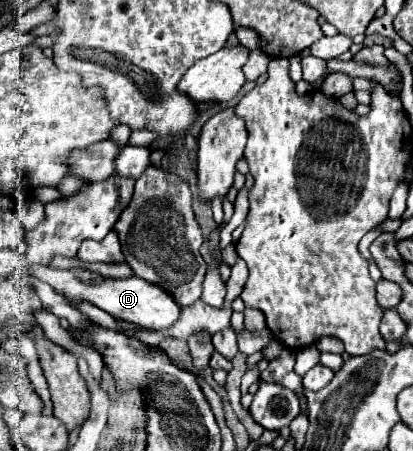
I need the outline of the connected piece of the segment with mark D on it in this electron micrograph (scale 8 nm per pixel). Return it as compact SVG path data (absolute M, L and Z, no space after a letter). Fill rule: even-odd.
M32 266L32 274L50 284L54 288L54 292L66 296L70 302L78 304L78 302L90 302L94 306L98 306L100 310L108 312L112 318L116 320L124 320L136 326L144 326L144 328L154 328L154 330L162 330L172 326L178 316L180 316L180 306L172 300L172 296L168 292L164 292L162 288L130 276L130 278L100 278L94 280L90 284L82 282L78 276L74 276L70 270L60 270L60 268L50 268L50 266Z

